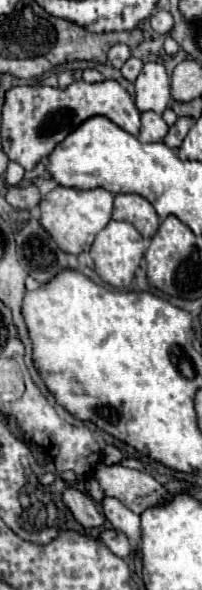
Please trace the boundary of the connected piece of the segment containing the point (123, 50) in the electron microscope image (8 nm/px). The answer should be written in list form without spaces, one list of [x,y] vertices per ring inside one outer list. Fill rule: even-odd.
[[[117,43],[117,45],[113,45],[111,51],[109,51],[109,63],[111,63],[113,67],[117,67],[117,69],[119,69],[129,57],[131,57],[131,49],[129,49],[129,45],[125,45],[125,43]]]

